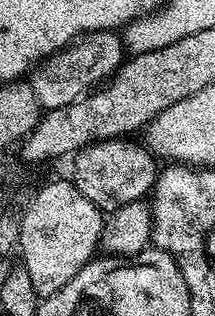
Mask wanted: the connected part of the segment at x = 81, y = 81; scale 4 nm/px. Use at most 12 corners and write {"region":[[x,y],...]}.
{"region":[[116,31],[87,32],[32,69],[45,110],[80,100],[126,52]]}

